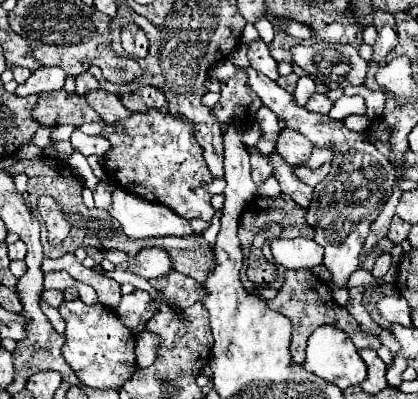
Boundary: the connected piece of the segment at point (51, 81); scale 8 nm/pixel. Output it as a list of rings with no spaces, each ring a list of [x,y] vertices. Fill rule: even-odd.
[[[42,65],[38,71],[32,71],[26,83],[16,87],[16,95],[34,95],[34,93],[62,89],[64,79],[66,79],[66,73],[62,73],[62,69],[58,69],[56,65],[54,67]]]

